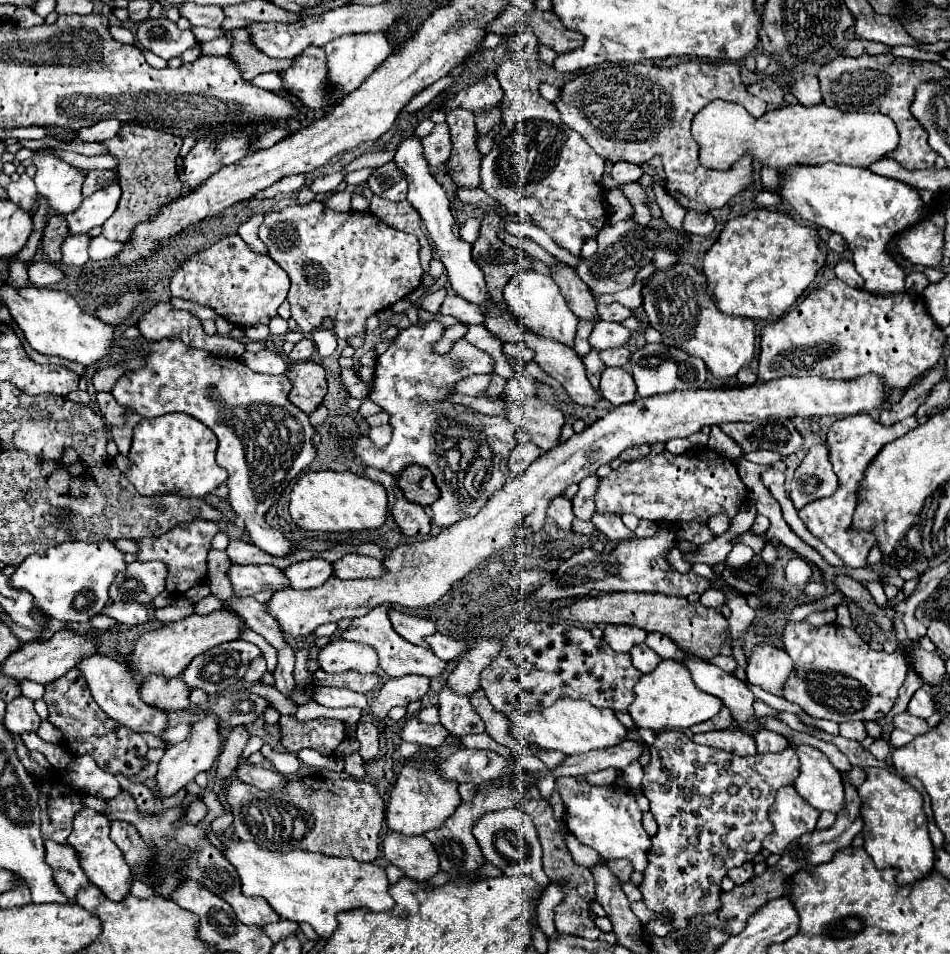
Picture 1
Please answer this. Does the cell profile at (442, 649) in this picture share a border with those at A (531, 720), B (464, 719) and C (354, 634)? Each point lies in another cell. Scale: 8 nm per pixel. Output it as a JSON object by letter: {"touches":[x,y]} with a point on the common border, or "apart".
{"A":"apart","B":"apart","C":{"touches":[439,656]}}

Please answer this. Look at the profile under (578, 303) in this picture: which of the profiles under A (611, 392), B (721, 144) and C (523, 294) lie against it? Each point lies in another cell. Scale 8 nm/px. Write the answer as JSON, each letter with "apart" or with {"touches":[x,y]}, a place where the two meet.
{"A":"apart","B":"apart","C":{"touches":[564,298]}}

